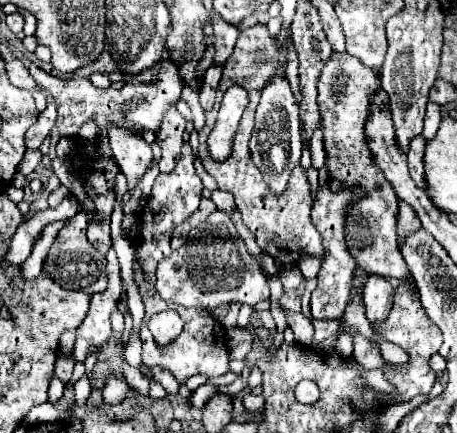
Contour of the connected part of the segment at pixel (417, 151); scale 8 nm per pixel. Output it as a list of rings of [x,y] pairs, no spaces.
[[[422,134],[422,136],[416,136],[416,140],[410,142],[410,148],[408,148],[408,168],[410,168],[410,176],[416,180],[416,184],[420,188],[424,188],[424,164],[422,164],[424,146],[426,146],[426,138]]]

